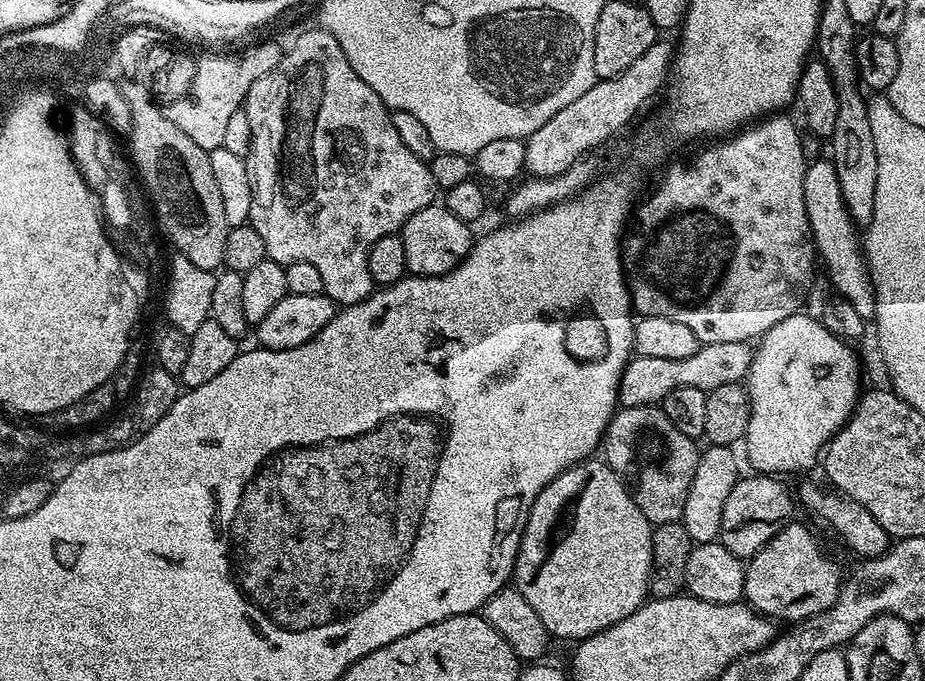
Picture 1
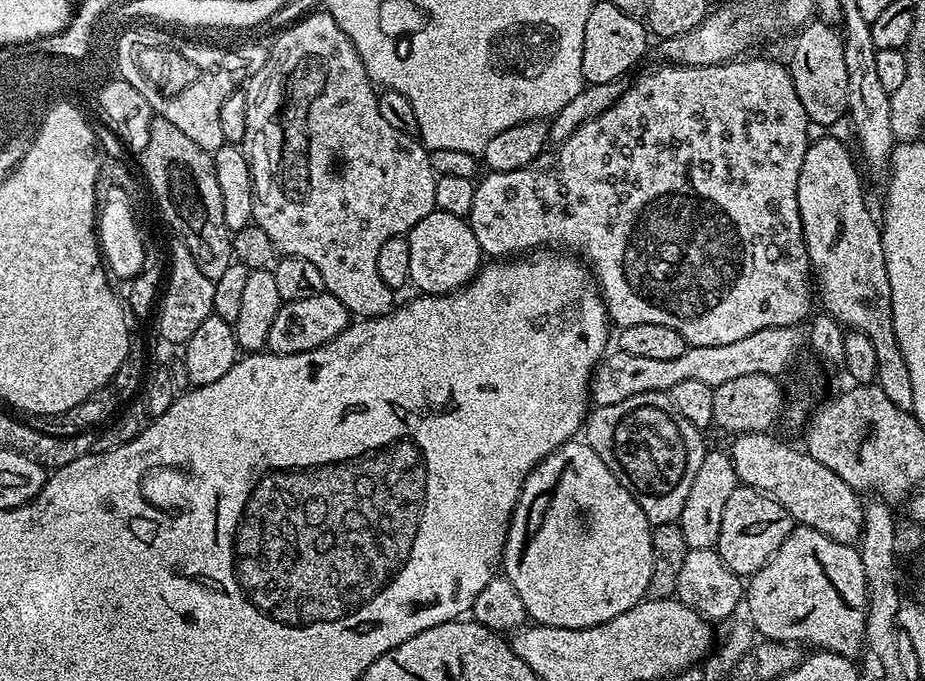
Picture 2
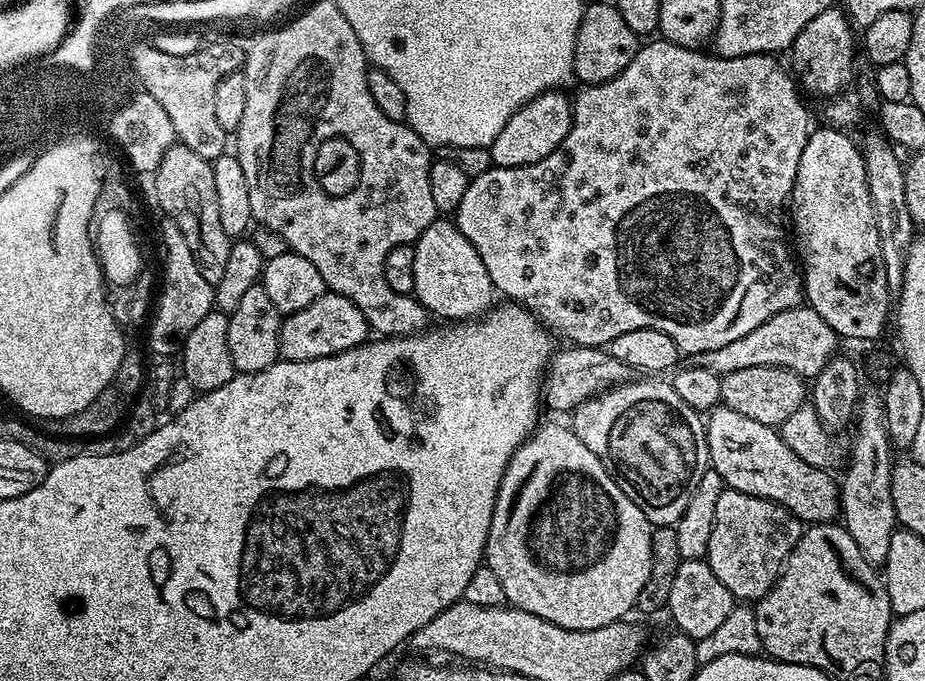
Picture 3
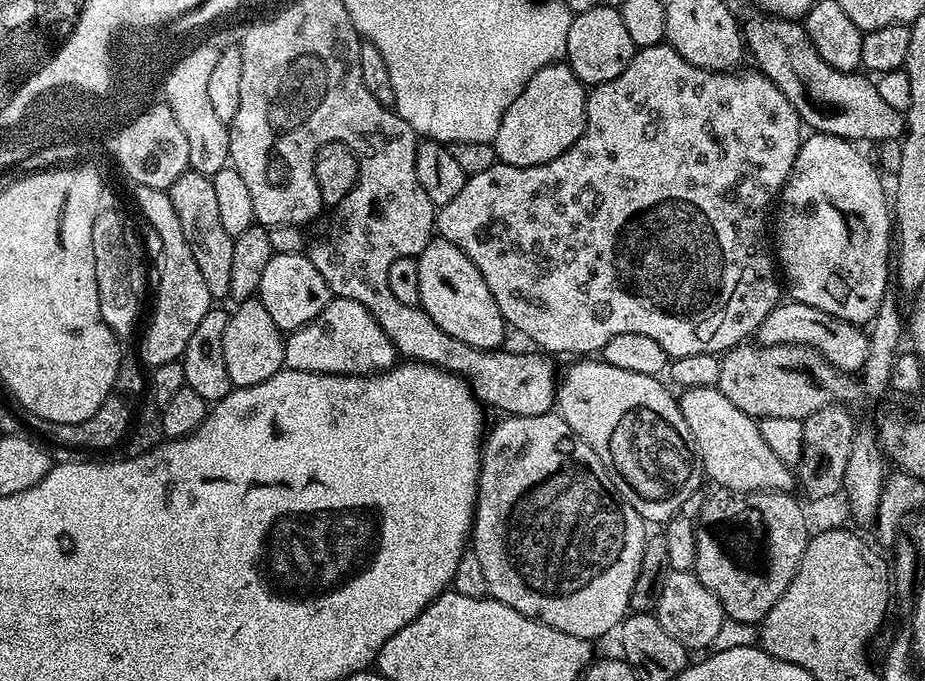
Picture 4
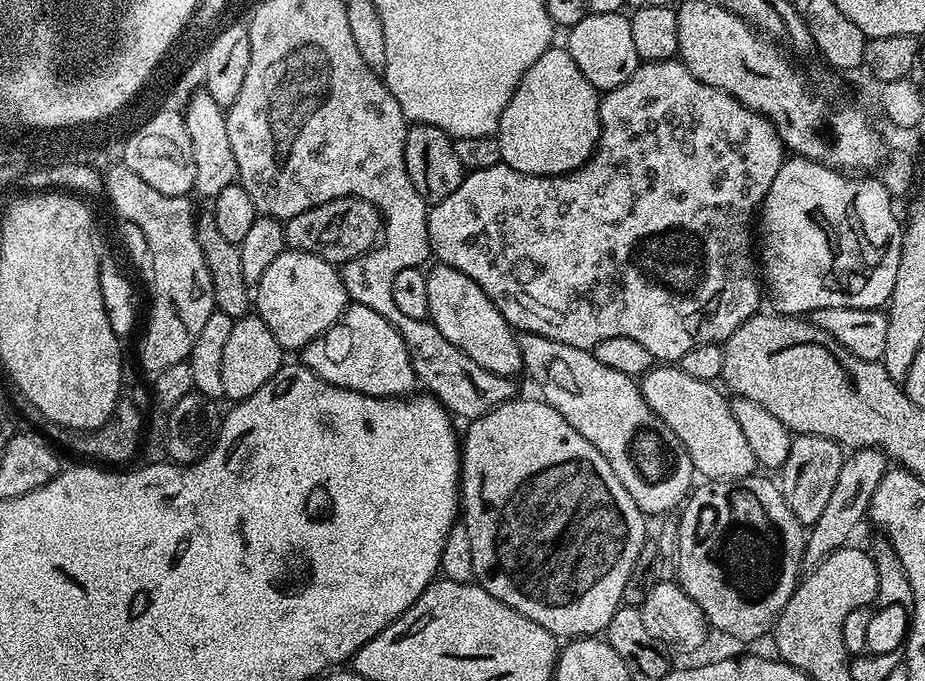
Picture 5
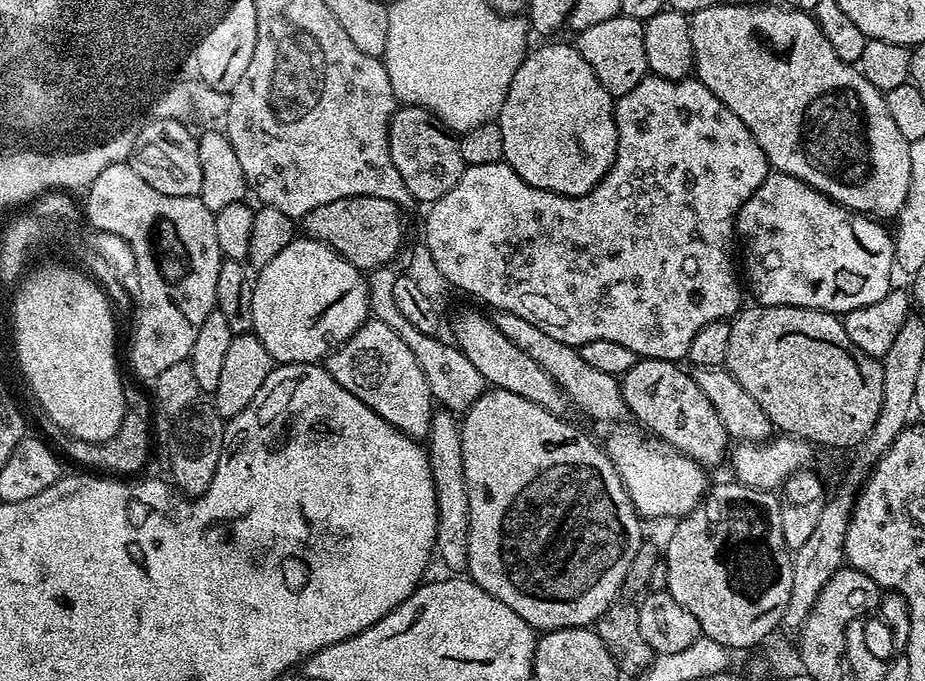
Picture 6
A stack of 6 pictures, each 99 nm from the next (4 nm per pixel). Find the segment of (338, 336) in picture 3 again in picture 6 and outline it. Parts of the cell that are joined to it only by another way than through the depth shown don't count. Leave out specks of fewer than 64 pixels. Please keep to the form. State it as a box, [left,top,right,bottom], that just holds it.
[322,320,434,438]

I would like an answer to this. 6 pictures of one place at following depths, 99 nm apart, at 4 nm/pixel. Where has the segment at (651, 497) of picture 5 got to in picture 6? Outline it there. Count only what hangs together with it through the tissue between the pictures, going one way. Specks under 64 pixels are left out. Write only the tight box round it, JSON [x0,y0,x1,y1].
[494,312,625,420]

